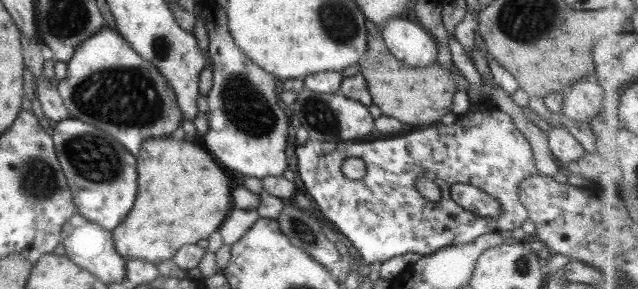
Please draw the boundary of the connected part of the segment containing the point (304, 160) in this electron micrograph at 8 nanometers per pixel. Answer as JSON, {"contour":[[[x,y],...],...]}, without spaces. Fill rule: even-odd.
{"contour":[[[484,99],[470,103],[468,111],[456,116],[450,125],[435,123],[428,129],[412,131],[396,139],[378,139],[372,143],[324,143],[308,138],[303,144],[296,144],[296,169],[298,177],[304,185],[310,199],[316,203],[318,211],[324,219],[328,219],[338,233],[342,233],[356,251],[356,257],[364,270],[371,268],[372,263],[383,261],[405,253],[430,255],[440,248],[470,243],[475,237],[486,232],[510,231],[520,227],[527,219],[528,212],[520,203],[518,184],[538,175],[530,144],[512,118],[498,111],[496,107]],[[346,157],[359,157],[365,163],[365,175],[361,180],[349,180],[342,177],[340,165]],[[424,176],[433,180],[439,187],[441,198],[437,202],[424,199],[414,189],[413,183],[417,177]],[[455,183],[468,184],[496,200],[499,212],[496,215],[482,217],[470,213],[456,205],[449,196],[450,185]]]}

